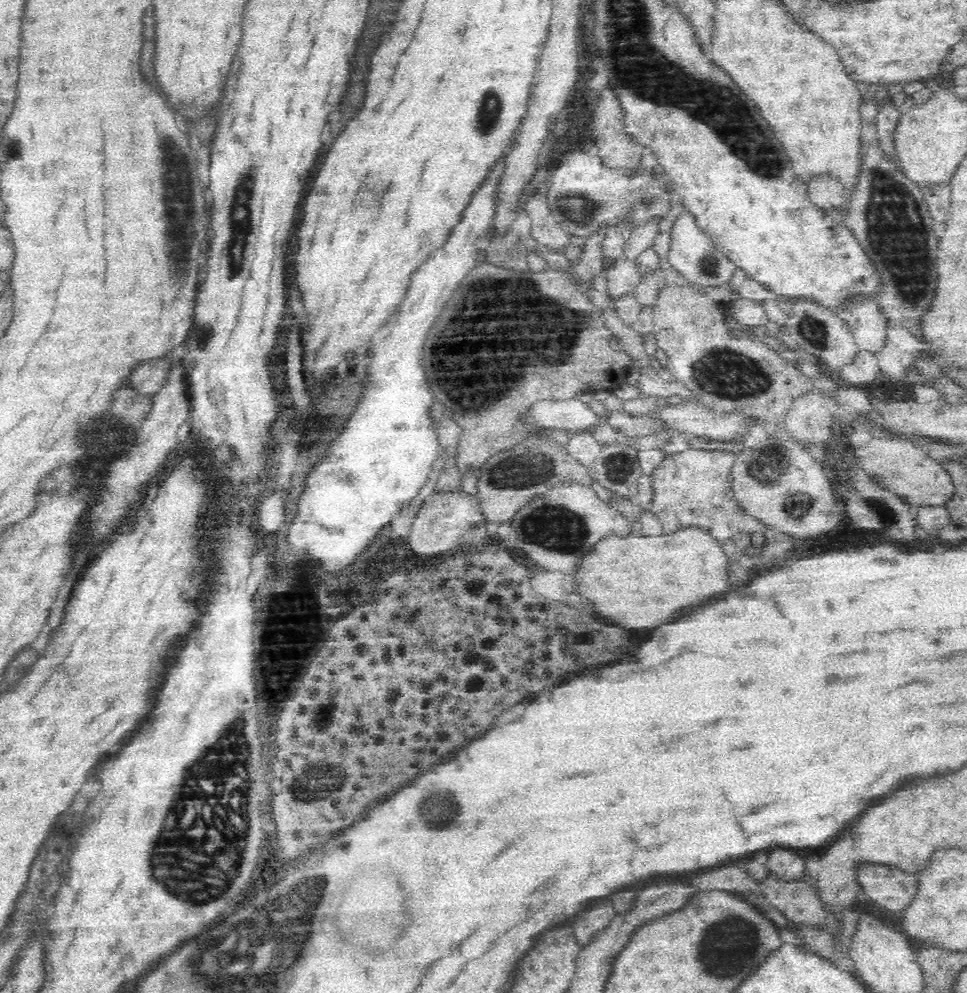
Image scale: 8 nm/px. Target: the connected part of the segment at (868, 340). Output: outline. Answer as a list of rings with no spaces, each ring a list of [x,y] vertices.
[[[874,293],[868,295],[868,298],[852,294],[846,298],[846,302],[836,305],[834,311],[850,324],[848,327],[858,348],[874,353],[882,350],[882,342],[885,342],[889,328]]]

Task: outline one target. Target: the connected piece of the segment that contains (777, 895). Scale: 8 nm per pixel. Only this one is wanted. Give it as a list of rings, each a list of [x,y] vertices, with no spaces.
[[[768,873],[768,876],[758,883],[758,887],[769,904],[775,906],[789,922],[823,928],[827,914],[812,881],[798,879],[788,882],[778,878],[774,873]]]

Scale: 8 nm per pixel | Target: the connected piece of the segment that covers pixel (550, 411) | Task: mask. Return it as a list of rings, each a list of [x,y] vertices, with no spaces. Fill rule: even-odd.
[[[578,397],[538,402],[532,405],[532,410],[528,410],[528,414],[530,416],[526,416],[526,419],[530,422],[538,422],[545,428],[556,428],[570,433],[586,431],[588,428],[596,428],[607,423],[605,415],[598,415],[588,401]]]

